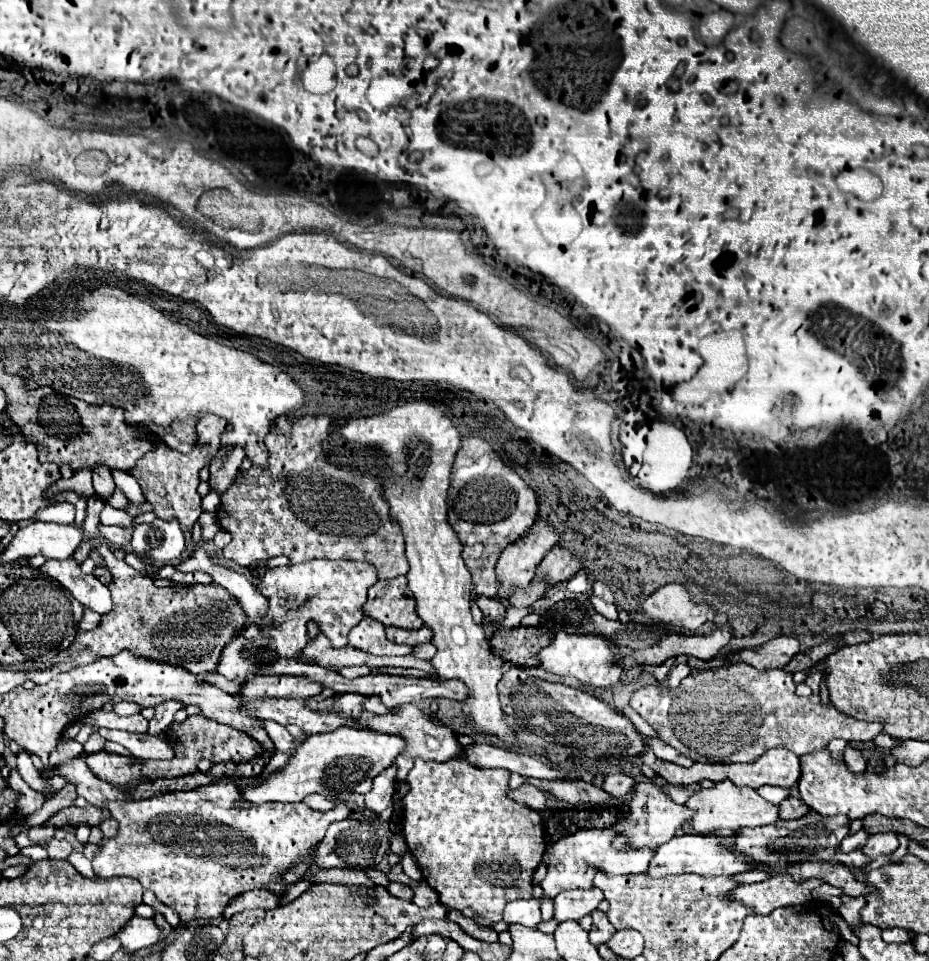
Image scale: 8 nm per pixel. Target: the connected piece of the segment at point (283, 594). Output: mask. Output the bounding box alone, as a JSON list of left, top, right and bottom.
[258,560,376,658]

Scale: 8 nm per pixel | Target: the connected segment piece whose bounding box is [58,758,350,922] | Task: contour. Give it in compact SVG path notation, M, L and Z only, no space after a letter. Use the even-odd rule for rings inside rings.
M82 758L68 760L58 766L58 774L62 774L70 784L76 786L78 796L86 798L90 804L106 806L112 814L112 818L118 820L120 830L114 838L102 838L100 840L100 854L92 860L94 872L100 878L112 878L112 876L130 876L136 878L146 890L152 890L156 898L170 906L182 922L190 922L196 918L216 918L222 916L226 904L254 888L274 888L278 886L280 874L286 872L298 858L310 854L314 846L324 838L326 828L336 822L350 816L350 810L346 804L336 804L328 812L312 810L304 804L282 804L282 802L268 802L268 804L252 804L242 798L242 790L234 782L214 782L208 786L200 786L186 792L166 792L156 794L146 800L126 800L130 798L128 790L110 786L108 782L102 782L94 772L86 766ZM220 846L254 846L254 858L252 866L248 868L232 868L226 864L220 864Z

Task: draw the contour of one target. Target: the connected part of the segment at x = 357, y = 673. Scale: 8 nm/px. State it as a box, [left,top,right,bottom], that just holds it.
[338,666,370,678]

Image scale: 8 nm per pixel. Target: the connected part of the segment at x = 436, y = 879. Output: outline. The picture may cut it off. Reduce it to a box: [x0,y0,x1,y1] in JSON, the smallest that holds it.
[402,760,546,926]

